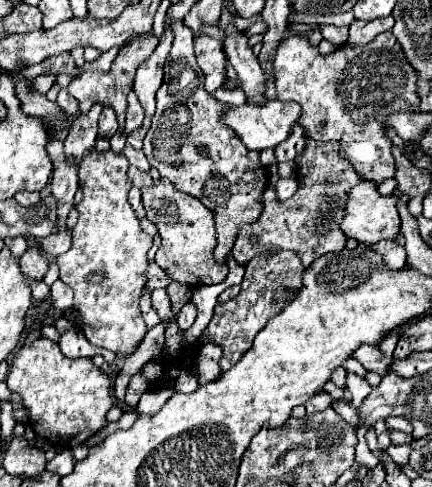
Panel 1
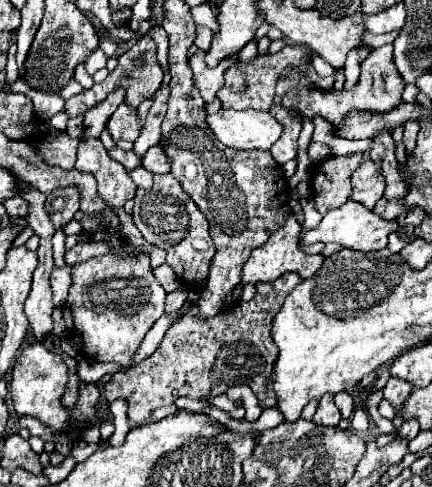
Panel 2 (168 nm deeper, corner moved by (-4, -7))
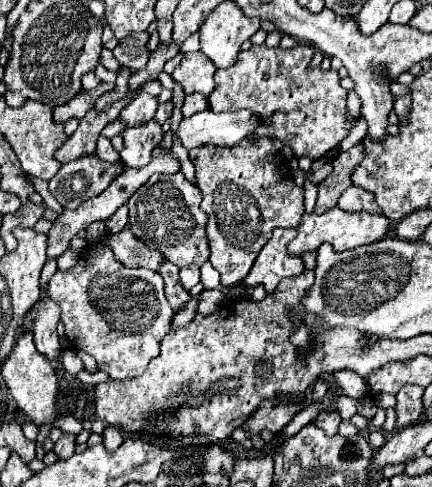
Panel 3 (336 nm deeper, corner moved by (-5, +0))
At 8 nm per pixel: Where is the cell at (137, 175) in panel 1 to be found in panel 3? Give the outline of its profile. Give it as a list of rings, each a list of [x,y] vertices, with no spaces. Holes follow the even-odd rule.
[[[150,120],[140,128],[126,128],[122,136],[124,136],[124,148],[120,152],[122,162],[126,164],[126,168],[142,168],[152,160],[150,152],[162,140],[162,128],[154,120]]]

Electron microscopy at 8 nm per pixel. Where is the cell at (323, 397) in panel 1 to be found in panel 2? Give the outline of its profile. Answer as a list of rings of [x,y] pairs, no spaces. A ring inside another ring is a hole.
[[[323,395],[317,407],[317,413],[313,415],[313,423],[317,425],[327,425],[327,427],[337,427],[341,421],[341,413],[333,401],[335,395]]]

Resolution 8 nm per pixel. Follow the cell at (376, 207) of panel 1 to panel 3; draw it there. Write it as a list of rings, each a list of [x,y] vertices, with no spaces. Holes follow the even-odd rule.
[[[334,206],[326,210],[324,214],[304,214],[302,222],[298,226],[298,236],[288,244],[290,254],[304,254],[310,250],[316,250],[322,242],[330,242],[336,252],[344,252],[350,248],[358,248],[362,244],[378,242],[386,236],[390,220],[386,220],[384,214],[370,214],[370,212],[342,212],[342,208]]]

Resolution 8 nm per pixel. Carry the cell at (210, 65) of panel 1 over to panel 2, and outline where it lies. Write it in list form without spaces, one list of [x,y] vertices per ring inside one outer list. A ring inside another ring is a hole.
[[[197,51],[193,57],[189,57],[189,67],[193,71],[195,87],[199,89],[205,103],[215,99],[215,93],[217,93],[217,89],[221,89],[221,83],[223,83],[223,73],[231,64],[233,64],[231,59],[225,59],[225,63],[219,63],[215,69],[209,69],[209,67],[205,67],[203,51]]]

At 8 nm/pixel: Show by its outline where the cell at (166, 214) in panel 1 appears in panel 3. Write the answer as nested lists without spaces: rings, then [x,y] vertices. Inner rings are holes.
[[[182,172],[154,174],[128,200],[130,230],[144,244],[162,252],[178,268],[192,264],[202,266],[204,262],[208,262],[208,240],[204,234],[208,216],[200,210],[200,200],[200,190],[192,182],[188,182]]]

